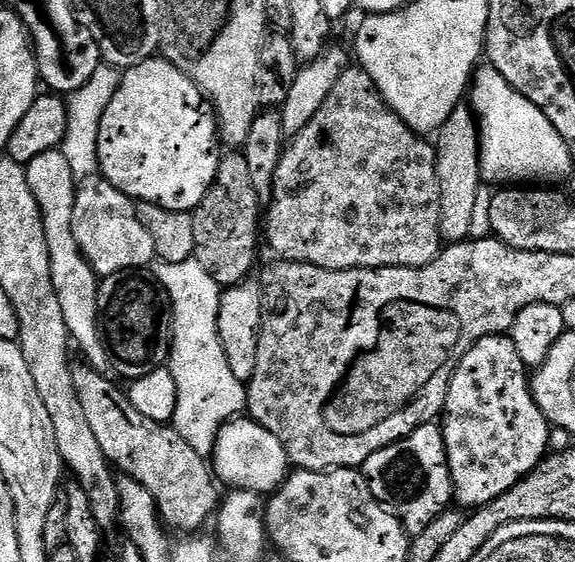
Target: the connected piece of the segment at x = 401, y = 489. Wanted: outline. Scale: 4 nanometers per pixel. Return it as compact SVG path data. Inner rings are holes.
M437 424L420 426L406 438L375 452L365 461L363 473L374 496L397 515L411 536L423 532L454 501L445 437Z

